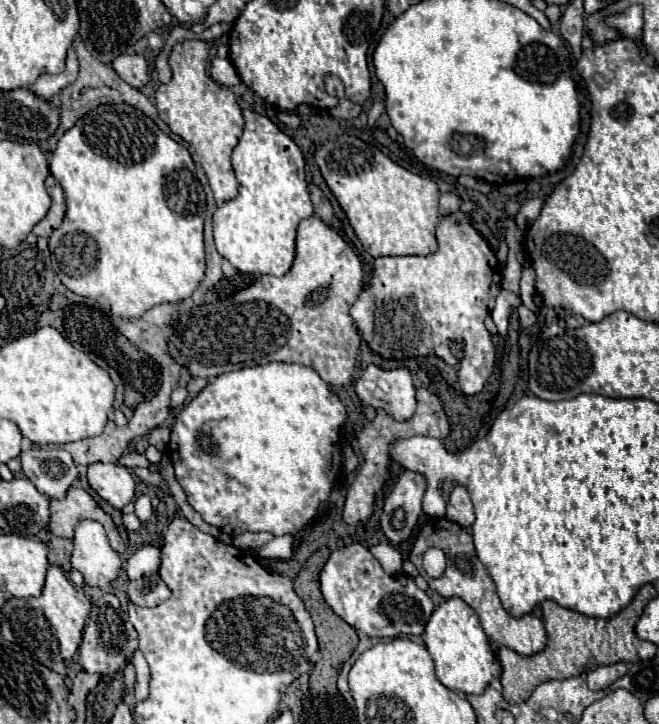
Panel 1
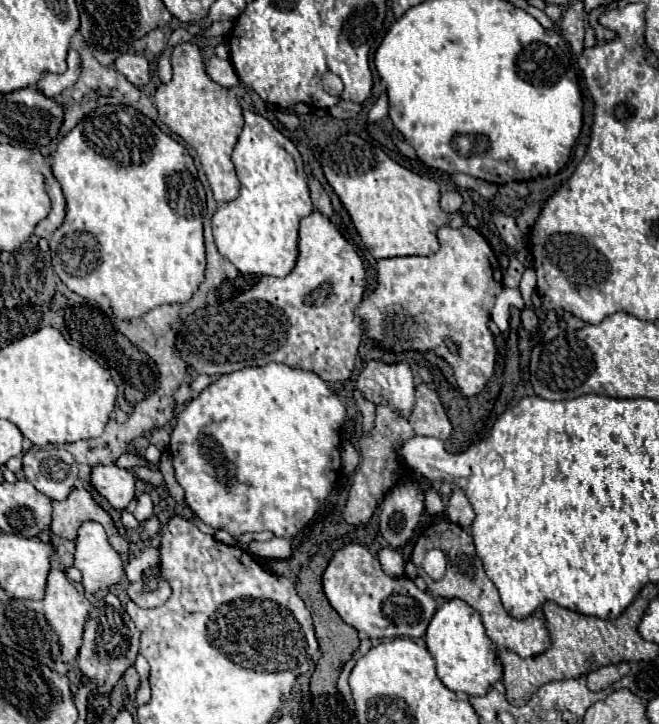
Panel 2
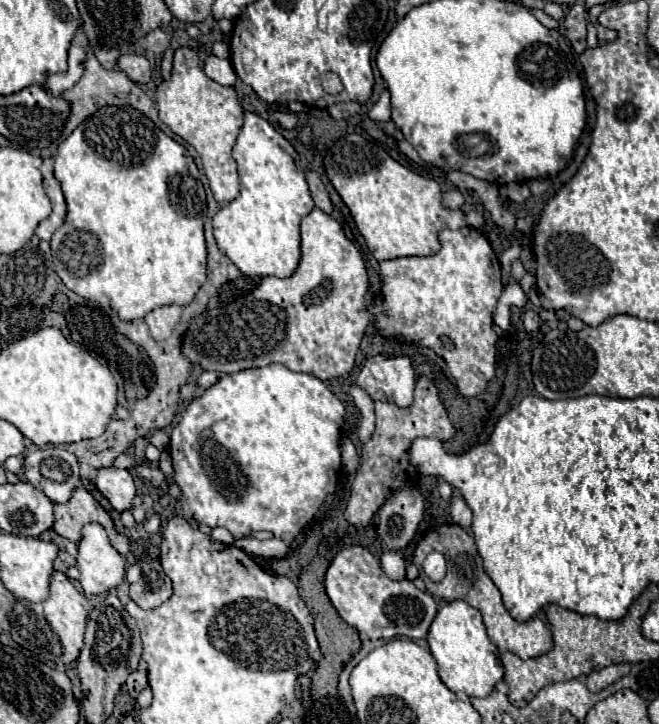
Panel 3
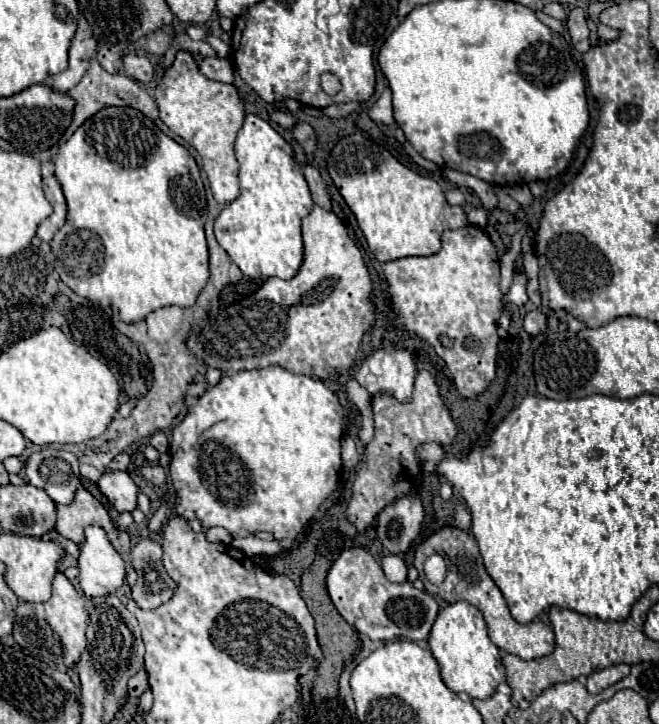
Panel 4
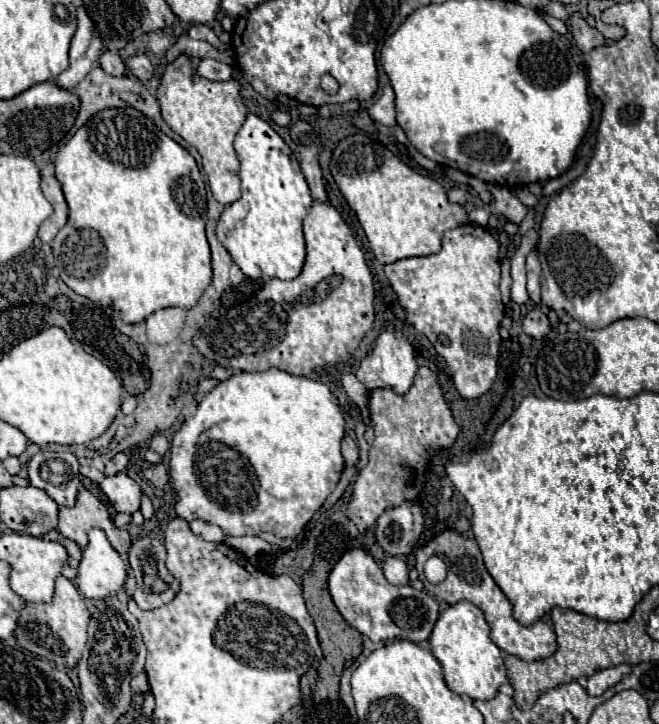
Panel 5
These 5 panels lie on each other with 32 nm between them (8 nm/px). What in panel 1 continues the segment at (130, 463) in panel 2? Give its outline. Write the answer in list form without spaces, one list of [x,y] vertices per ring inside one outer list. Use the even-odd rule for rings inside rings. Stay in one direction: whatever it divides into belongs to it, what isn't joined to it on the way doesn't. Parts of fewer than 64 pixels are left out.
[[[128,452],[128,454],[124,454],[120,460],[118,460],[122,466],[128,466],[128,468],[150,468],[152,464],[148,462],[148,458],[144,456],[144,454],[140,454],[140,452]]]

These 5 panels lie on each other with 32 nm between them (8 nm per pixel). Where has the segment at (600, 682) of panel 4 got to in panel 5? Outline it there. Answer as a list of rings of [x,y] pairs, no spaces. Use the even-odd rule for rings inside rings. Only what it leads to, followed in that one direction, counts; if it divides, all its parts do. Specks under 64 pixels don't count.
[[[620,664],[620,666],[610,666],[606,670],[598,670],[596,674],[592,674],[588,678],[588,686],[586,692],[590,696],[600,696],[604,690],[608,690],[610,686],[614,686],[616,682],[620,682],[622,678],[626,678],[631,672],[629,665]]]

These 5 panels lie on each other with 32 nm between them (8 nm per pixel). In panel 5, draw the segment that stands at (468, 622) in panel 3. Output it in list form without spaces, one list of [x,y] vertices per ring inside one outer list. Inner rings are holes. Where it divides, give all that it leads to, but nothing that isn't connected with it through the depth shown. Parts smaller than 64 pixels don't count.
[[[462,600],[440,612],[428,642],[434,658],[442,666],[444,682],[452,692],[466,694],[472,700],[490,700],[498,692],[498,686],[508,682],[502,652],[490,640],[488,632],[490,628],[482,610],[470,602]]]

